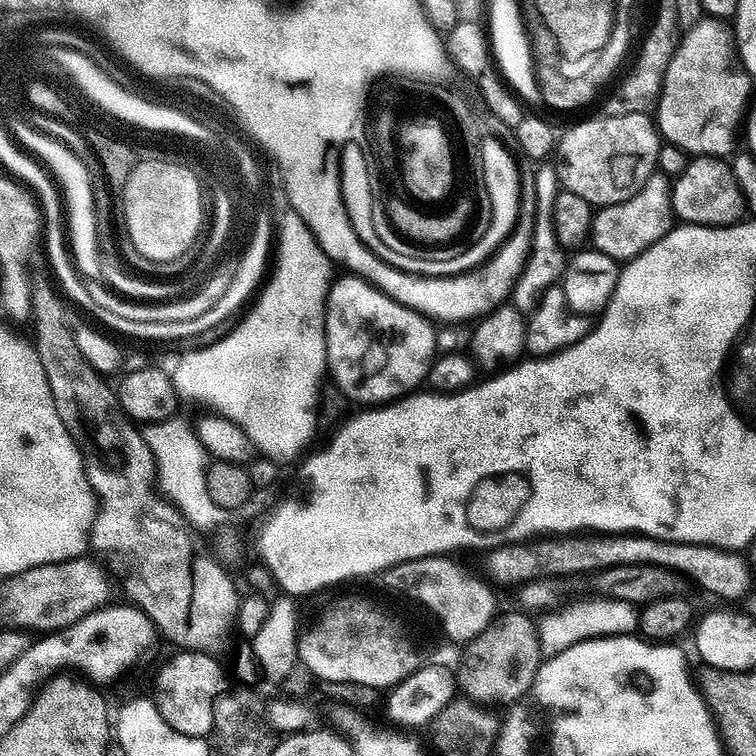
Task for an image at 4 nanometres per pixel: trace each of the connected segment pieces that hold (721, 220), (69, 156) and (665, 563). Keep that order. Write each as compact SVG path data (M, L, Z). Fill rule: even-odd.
M697 156L689 159L684 173L675 177L672 207L677 221L705 224L708 228L725 228L728 224L739 224L746 216L744 191L736 181L732 165L727 159L718 156Z
M27 119L15 123L10 131L17 136L17 145L24 147L26 151L33 152L35 158L47 171L59 187L63 207L66 209L66 236L70 241L70 249L75 252L78 259L77 268L83 269L83 273L91 278L100 276L100 259L102 257L102 244L97 237L96 219L94 218L94 198L90 188L90 174L82 162L62 142L50 138L46 134L38 134L38 130L30 127Z
M552 534L535 542L503 544L501 548L491 549L487 556L486 576L496 586L519 586L531 580L580 576L583 572L596 574L619 564L654 564L679 572L720 600L743 601L754 588L752 572L739 551L712 548L709 544L670 542L639 534Z

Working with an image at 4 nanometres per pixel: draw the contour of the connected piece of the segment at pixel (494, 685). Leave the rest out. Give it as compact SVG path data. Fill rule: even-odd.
M503 612L462 648L464 657L458 667L458 688L467 699L481 706L511 706L523 701L542 663L540 634L534 620L524 612Z

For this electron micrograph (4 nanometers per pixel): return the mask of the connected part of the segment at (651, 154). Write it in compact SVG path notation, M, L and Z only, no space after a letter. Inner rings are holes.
M620 112L616 116L596 116L593 120L584 120L573 128L564 132L564 137L558 140L558 156L560 152L560 168L558 167L558 180L563 191L579 192L586 198L586 202L593 206L617 204L626 202L658 168L658 154L662 137L656 121L647 112Z

